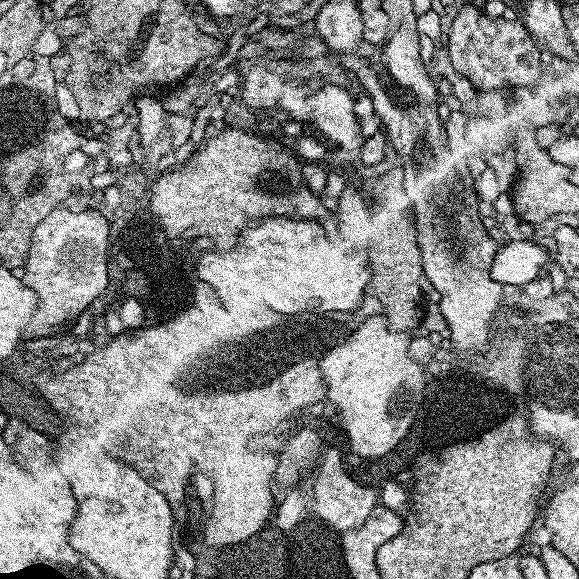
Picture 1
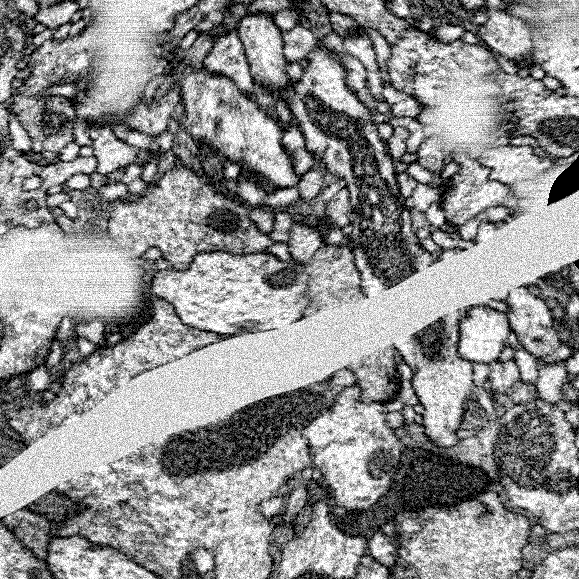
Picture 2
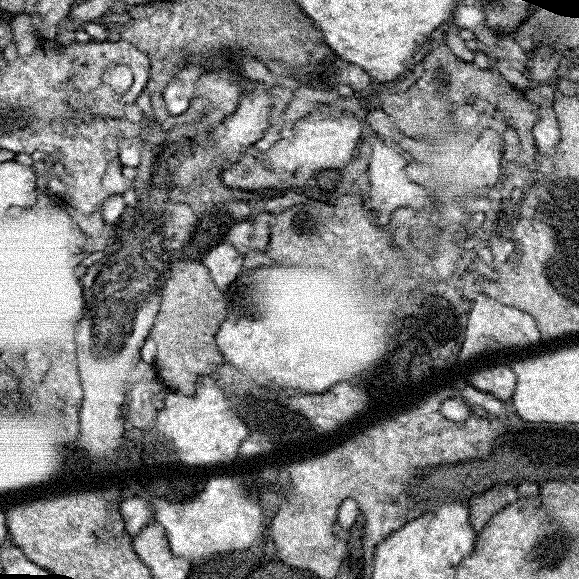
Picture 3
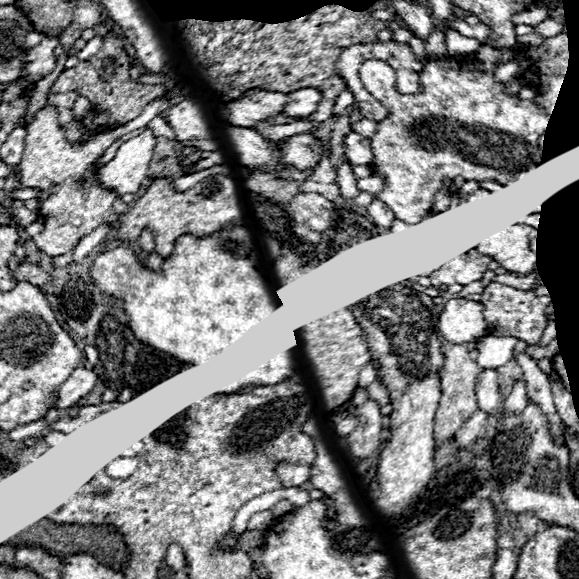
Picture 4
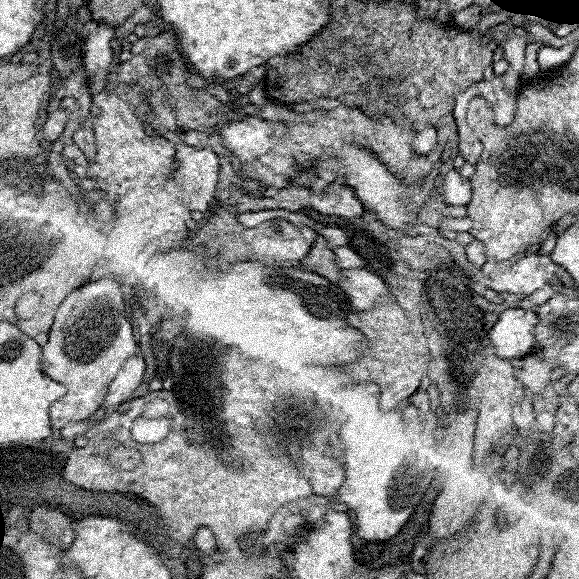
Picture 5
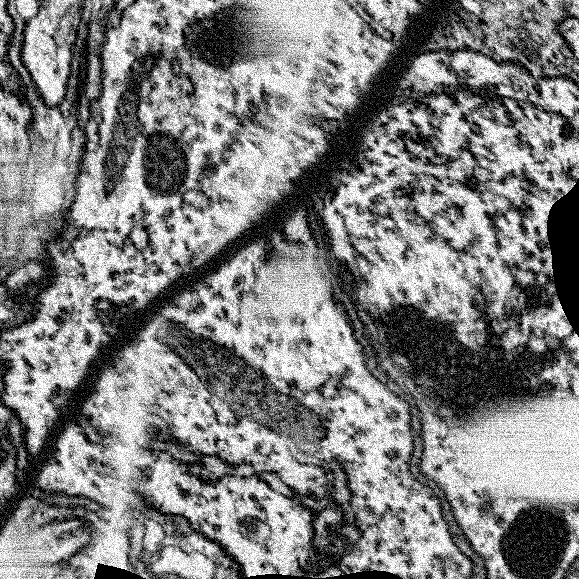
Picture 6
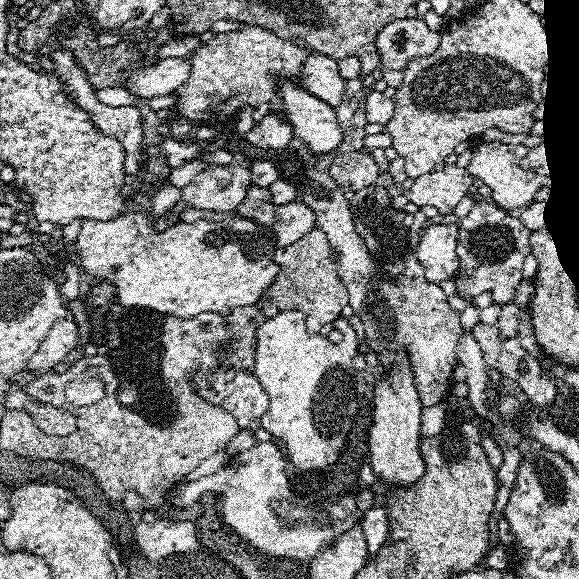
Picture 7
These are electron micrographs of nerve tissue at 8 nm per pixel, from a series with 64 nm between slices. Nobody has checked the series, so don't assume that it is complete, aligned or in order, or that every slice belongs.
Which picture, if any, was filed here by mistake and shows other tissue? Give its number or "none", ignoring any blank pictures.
6

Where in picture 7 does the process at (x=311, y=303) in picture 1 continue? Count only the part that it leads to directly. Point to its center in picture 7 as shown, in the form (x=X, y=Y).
(x=200, y=268)

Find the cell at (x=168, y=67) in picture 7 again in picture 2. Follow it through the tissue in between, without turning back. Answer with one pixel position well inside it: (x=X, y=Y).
(x=222, y=112)

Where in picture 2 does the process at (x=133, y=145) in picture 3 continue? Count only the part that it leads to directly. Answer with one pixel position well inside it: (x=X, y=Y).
(x=396, y=145)

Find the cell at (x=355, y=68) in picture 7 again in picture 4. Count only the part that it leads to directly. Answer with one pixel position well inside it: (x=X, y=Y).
(x=303, y=104)

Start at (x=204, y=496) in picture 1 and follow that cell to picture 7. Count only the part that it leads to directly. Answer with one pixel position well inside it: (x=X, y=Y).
(x=132, y=501)

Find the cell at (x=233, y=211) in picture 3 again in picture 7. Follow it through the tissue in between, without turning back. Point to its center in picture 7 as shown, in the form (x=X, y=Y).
(x=264, y=174)

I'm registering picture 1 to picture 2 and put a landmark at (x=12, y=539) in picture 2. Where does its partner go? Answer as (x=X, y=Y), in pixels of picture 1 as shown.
(x=14, y=456)

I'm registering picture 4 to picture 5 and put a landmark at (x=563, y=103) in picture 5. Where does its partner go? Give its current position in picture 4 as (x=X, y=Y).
(x=473, y=86)

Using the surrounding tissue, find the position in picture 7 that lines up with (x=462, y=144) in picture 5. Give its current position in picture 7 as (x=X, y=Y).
(x=385, y=71)

